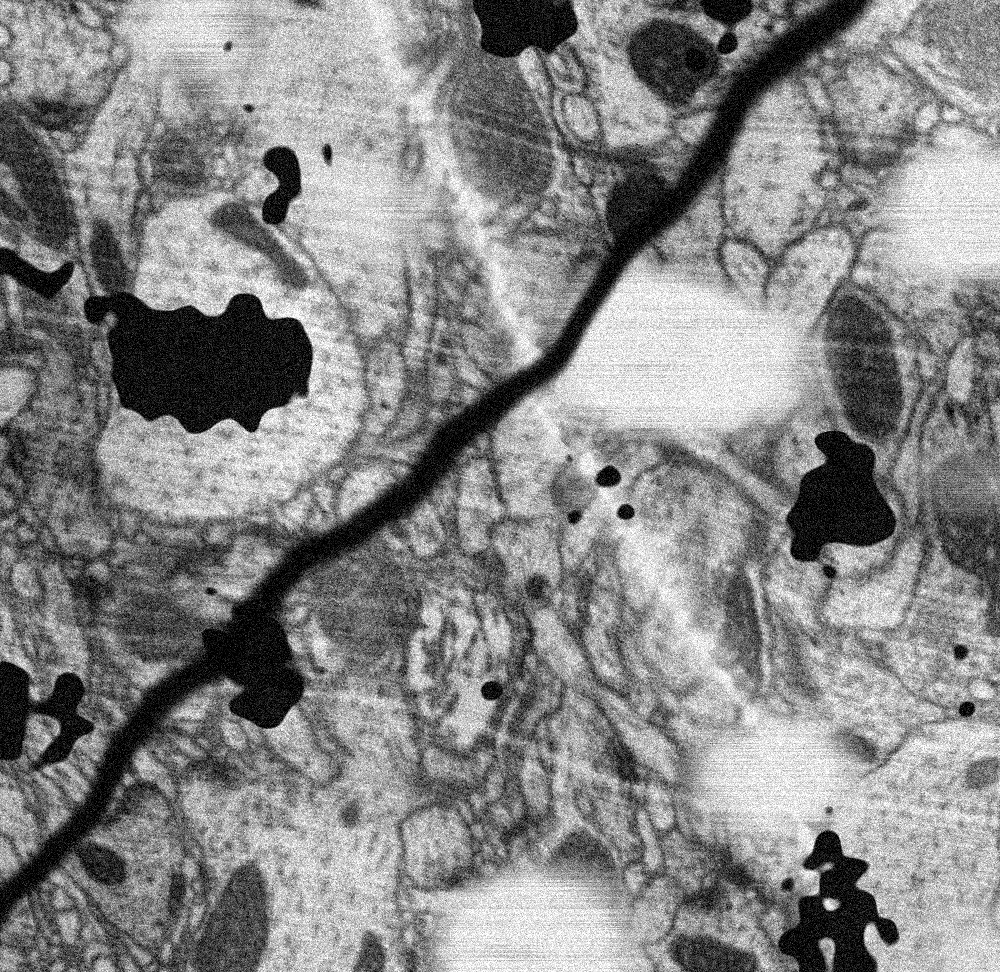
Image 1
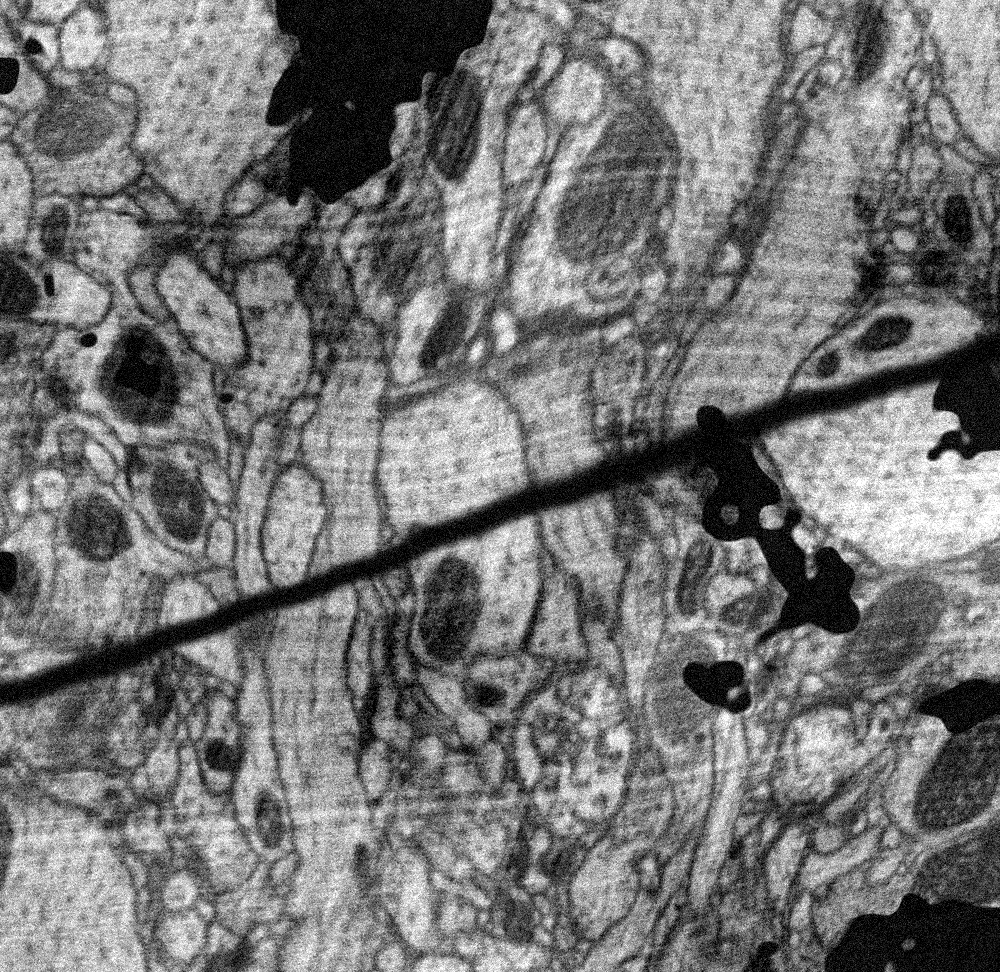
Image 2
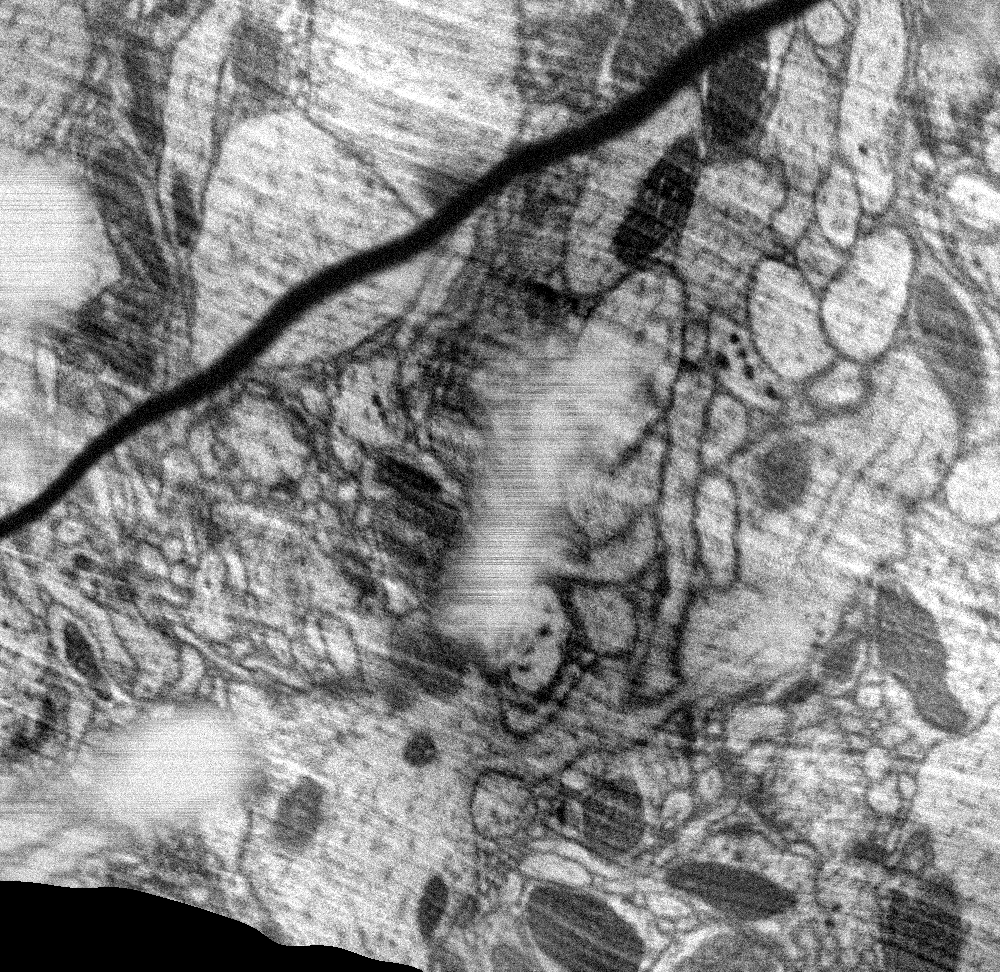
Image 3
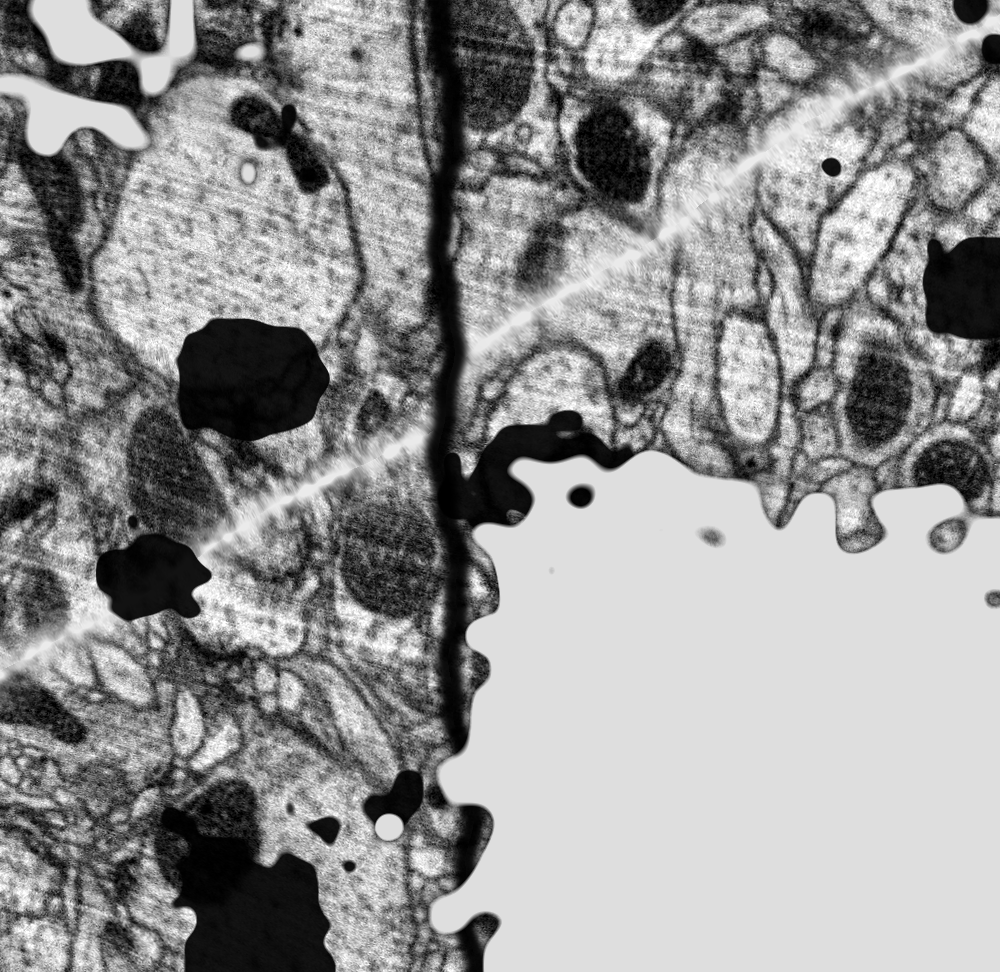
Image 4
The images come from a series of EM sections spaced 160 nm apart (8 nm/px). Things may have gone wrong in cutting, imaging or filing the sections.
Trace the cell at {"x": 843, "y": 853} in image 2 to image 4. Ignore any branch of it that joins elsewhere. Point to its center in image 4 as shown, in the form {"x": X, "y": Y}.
{"x": 120, "y": 676}

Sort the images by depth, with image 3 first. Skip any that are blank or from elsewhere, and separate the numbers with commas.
3, 1, 4, 2

